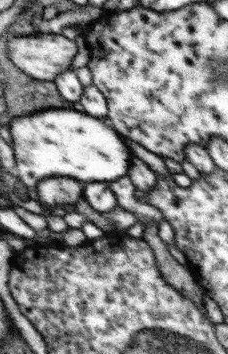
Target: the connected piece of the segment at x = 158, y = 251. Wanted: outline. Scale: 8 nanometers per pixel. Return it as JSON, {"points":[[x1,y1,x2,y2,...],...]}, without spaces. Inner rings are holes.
{"points":[[150,220,144,224,141,235,142,240,148,243,150,249,152,249,152,255,154,255,154,261,156,261,156,267,158,267,162,279,174,288,174,290,178,291,179,294,190,299,191,302,194,302,197,306,202,306,202,310,205,310,203,306,204,293,201,288,195,284,188,266,179,264,174,260,156,232,156,223]]}

